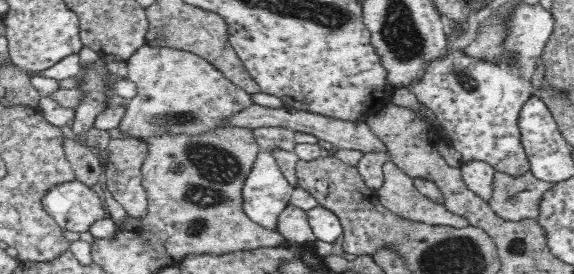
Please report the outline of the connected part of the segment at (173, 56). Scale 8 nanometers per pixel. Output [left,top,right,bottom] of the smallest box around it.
[119,45,253,139]

